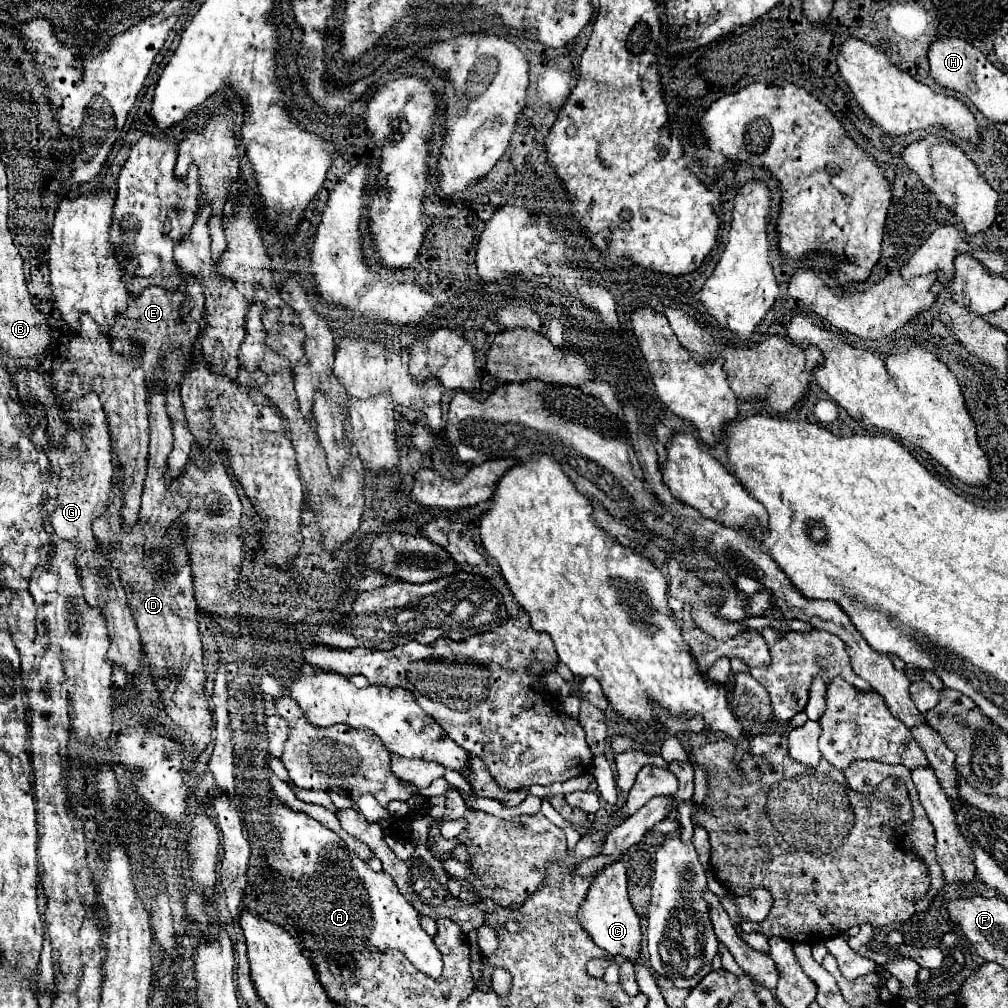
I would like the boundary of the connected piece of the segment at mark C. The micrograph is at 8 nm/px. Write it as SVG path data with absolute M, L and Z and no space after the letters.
M622 862L608 864L600 870L600 874L592 880L588 894L580 906L580 924L584 924L586 932L592 936L598 948L606 950L610 956L624 956L630 962L636 962L640 956L640 922L638 914L634 912L628 892L626 892L626 868Z

